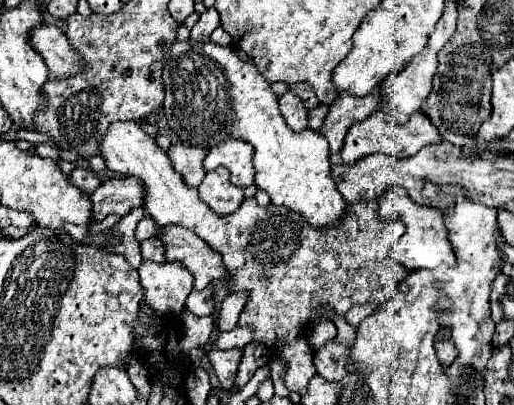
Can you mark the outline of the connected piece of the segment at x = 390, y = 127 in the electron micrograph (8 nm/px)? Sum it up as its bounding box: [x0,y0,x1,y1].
[339,111,441,165]

